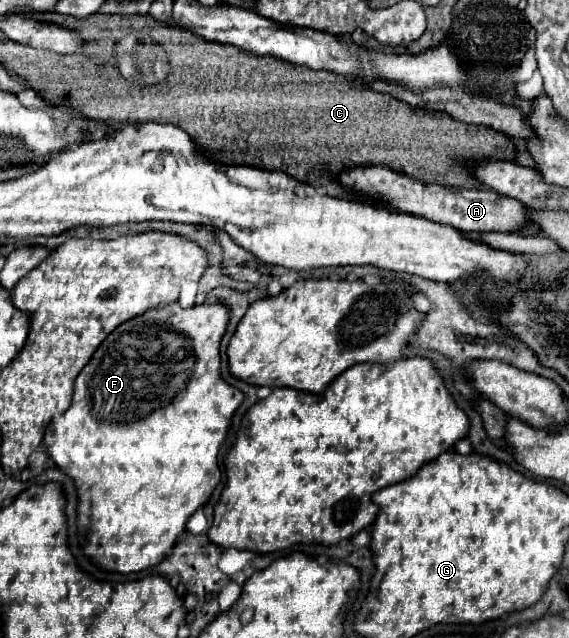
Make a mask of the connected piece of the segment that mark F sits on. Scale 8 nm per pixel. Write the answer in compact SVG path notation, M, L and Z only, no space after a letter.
M173 302L173 304L161 306L161 308L149 310L147 314L143 314L139 318L127 320L117 330L113 330L109 334L109 338L105 338L101 342L101 346L95 350L93 358L79 372L79 376L75 380L73 400L71 400L69 410L65 414L59 414L47 426L47 430L43 434L43 446L49 454L49 458L53 460L53 464L59 470L63 470L75 482L75 490L77 490L77 528L80 535L80 544L83 543L84 554L105 572L131 574L131 572L141 572L141 570L157 566L163 560L163 556L173 548L177 538L185 534L185 524L191 518L191 514L209 500L211 492L215 490L215 486L221 480L221 470L219 470L219 464L217 464L219 446L223 444L223 440L227 436L227 428L229 428L233 412L243 402L243 394L239 390L235 390L233 386L225 384L219 376L219 364L221 364L219 342L225 334L227 322L229 322L229 310L221 302L213 302L213 304L205 302L201 306L193 306L193 308L187 308L187 310L181 308L177 302Z

